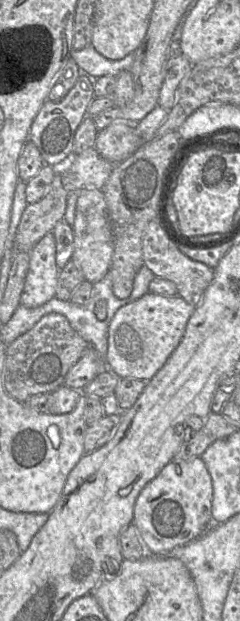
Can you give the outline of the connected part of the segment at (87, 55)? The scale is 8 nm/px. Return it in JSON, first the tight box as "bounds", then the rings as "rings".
{"bounds":[71,45,134,77],"rings":[[[91,45],[81,50],[73,50],[71,57],[80,69],[94,77],[107,75],[116,77],[123,71],[129,71],[134,61],[133,53],[120,60],[107,59]]]}

